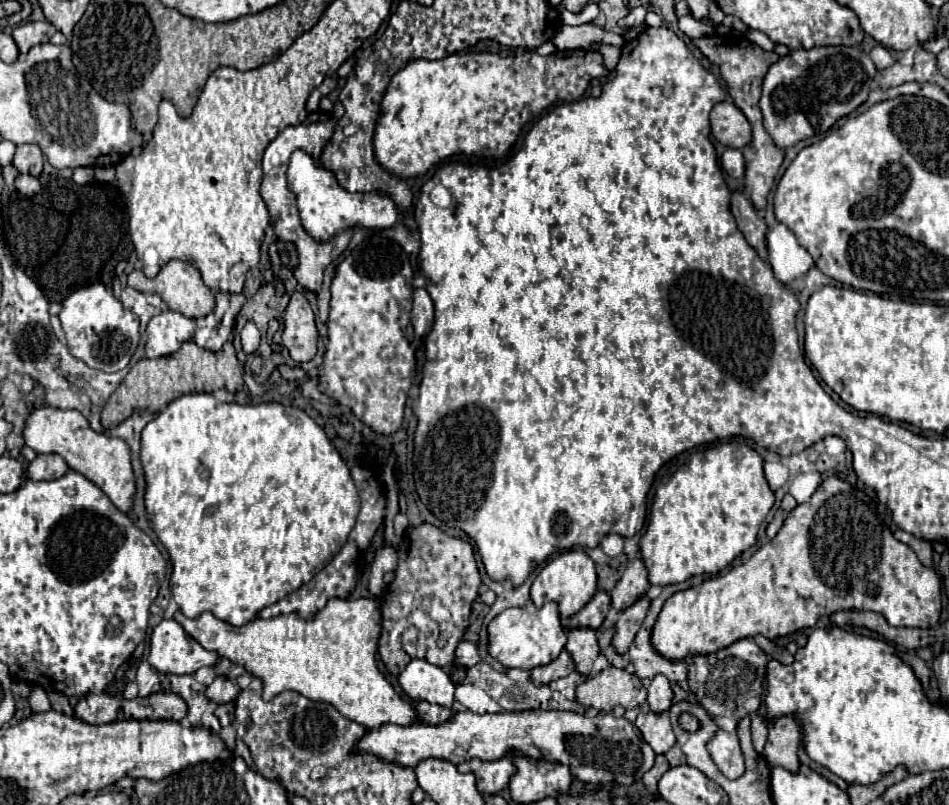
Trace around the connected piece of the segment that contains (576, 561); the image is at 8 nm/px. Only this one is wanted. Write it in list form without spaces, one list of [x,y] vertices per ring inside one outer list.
[[[567,550],[553,558],[533,580],[531,584],[531,600],[537,608],[541,608],[545,602],[557,602],[561,608],[563,618],[575,616],[597,592],[597,572],[595,562],[583,552],[583,550]]]

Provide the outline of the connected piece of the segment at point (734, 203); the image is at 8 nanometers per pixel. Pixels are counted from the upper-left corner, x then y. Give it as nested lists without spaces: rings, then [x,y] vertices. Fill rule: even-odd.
[[[735,190],[731,194],[731,212],[733,212],[733,216],[737,220],[737,228],[745,236],[747,244],[753,246],[757,250],[757,254],[765,260],[767,258],[767,250],[765,250],[767,224],[763,218],[759,218],[759,212],[753,208],[751,200],[739,190]]]

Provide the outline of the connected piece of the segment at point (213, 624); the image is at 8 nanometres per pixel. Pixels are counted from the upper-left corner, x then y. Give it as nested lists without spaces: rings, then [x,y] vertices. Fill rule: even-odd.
[[[333,598],[327,602],[325,610],[309,622],[297,618],[297,614],[287,614],[231,626],[211,612],[203,612],[199,618],[187,618],[181,610],[175,612],[173,618],[205,650],[213,650],[221,658],[229,658],[261,678],[265,682],[263,698],[267,702],[285,690],[293,690],[305,698],[333,704],[347,720],[369,730],[377,730],[383,724],[411,726],[421,722],[415,706],[399,696],[377,668],[375,650],[381,630],[379,616],[379,598]]]

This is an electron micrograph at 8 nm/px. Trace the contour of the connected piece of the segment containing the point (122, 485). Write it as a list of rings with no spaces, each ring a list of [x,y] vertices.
[[[59,408],[33,410],[31,416],[27,418],[23,436],[25,436],[25,444],[33,448],[37,454],[53,452],[65,458],[71,470],[83,474],[95,486],[99,486],[123,514],[129,514],[133,510],[133,498],[137,486],[135,486],[135,474],[131,466],[131,450],[123,438],[97,434],[91,430],[83,414],[79,414],[77,410],[59,410]]]

